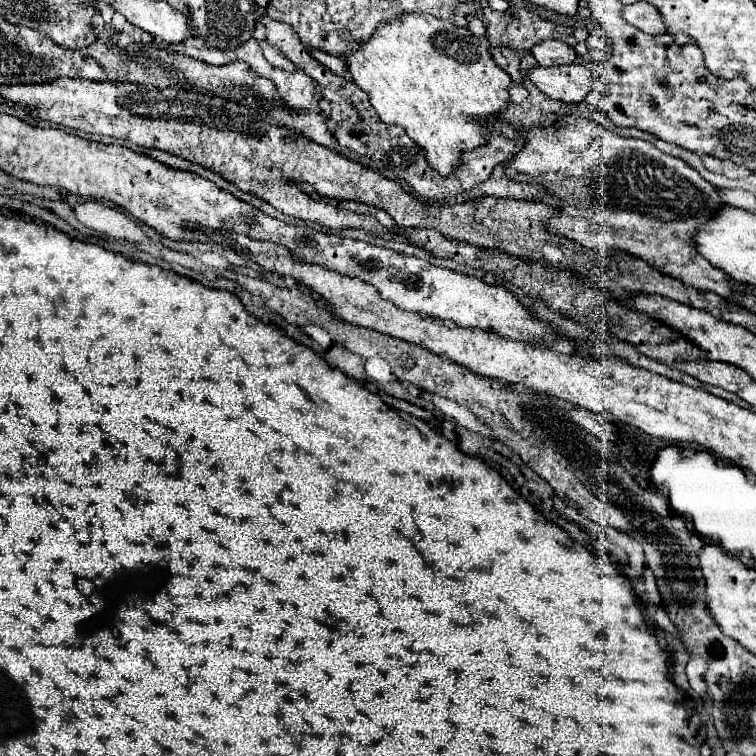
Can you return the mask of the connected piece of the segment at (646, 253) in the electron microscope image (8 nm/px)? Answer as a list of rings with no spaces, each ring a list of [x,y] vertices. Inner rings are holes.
[[[578,115],[558,117],[556,123],[550,127],[524,129],[524,139],[526,139],[524,147],[506,163],[504,173],[510,181],[542,185],[546,189],[550,197],[546,201],[558,209],[558,215],[546,221],[546,229],[550,233],[572,239],[578,245],[594,251],[618,249],[634,257],[642,257],[642,261],[654,265],[664,275],[674,275],[674,279],[682,279],[682,283],[694,289],[714,291],[722,297],[734,295],[728,277],[722,271],[716,271],[694,249],[692,241],[698,227],[704,225],[722,205],[720,193],[716,193],[714,187],[682,159],[658,151],[648,141],[620,137],[604,129],[602,125],[582,119]],[[612,211],[614,211],[614,231],[604,231],[612,223]]]

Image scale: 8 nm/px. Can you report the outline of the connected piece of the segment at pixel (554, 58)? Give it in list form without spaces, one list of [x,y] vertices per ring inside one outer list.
[[[554,39],[538,43],[532,49],[532,55],[538,61],[538,65],[542,65],[542,67],[568,65],[568,63],[572,63],[576,59],[576,51],[570,45],[566,45],[562,41],[554,41]]]

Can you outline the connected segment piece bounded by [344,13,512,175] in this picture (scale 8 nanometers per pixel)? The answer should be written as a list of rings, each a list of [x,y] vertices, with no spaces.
[[[408,13],[408,15],[400,15],[398,19],[394,19],[394,21],[390,21],[390,23],[380,23],[380,25],[376,27],[374,35],[372,35],[366,43],[360,43],[360,47],[358,47],[354,53],[346,55],[344,61],[346,61],[346,67],[348,67],[348,71],[350,71],[350,75],[352,75],[352,81],[354,81],[364,93],[368,93],[370,103],[372,103],[372,107],[376,109],[376,113],[380,115],[380,119],[382,119],[384,123],[396,123],[396,125],[404,127],[406,133],[408,133],[408,137],[414,139],[414,141],[426,151],[426,159],[428,159],[430,167],[434,167],[440,175],[450,175],[450,173],[454,171],[454,167],[458,165],[458,159],[460,159],[460,153],[462,153],[462,151],[474,149],[474,147],[478,147],[478,145],[482,145],[482,143],[486,141],[486,137],[482,135],[480,123],[476,123],[476,121],[478,121],[480,117],[488,117],[488,115],[492,115],[492,113],[498,113],[498,111],[506,109],[508,103],[510,103],[510,95],[508,95],[506,89],[508,89],[508,85],[510,85],[512,79],[510,79],[510,75],[508,75],[506,71],[502,71],[502,69],[492,61],[492,55],[490,55],[490,51],[488,51],[488,43],[482,41],[482,39],[478,39],[476,35],[472,35],[468,27],[456,27],[456,25],[452,25],[450,21],[442,21],[442,19],[436,19],[436,17],[426,15],[426,13]]]

